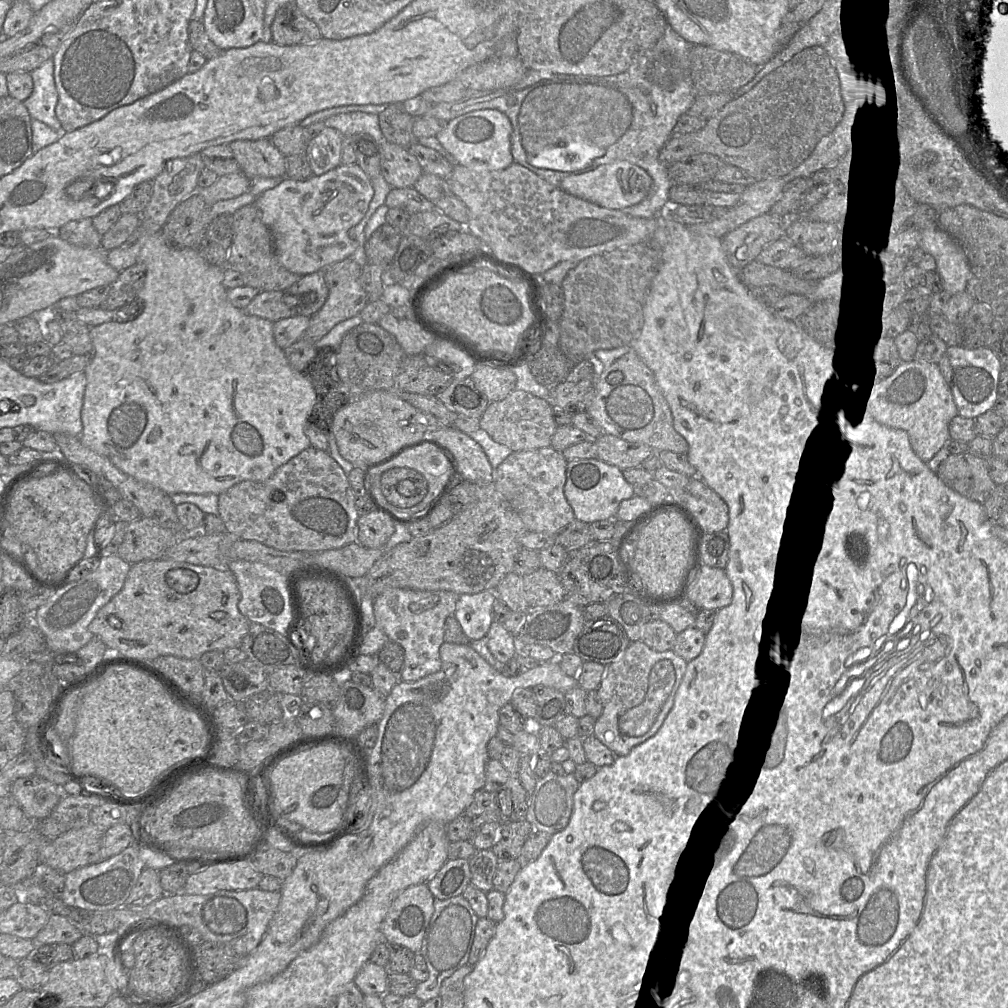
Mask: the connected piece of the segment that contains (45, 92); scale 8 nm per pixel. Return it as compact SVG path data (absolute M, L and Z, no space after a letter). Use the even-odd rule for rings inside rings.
M50 58L41 66L30 72L33 79L33 91L23 101L32 119L38 120L51 129L62 130L57 119L55 109L58 102L58 93L54 80L54 62Z

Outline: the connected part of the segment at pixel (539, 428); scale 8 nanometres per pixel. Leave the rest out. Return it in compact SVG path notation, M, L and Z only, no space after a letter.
M516 389L503 400L490 402L479 418L479 425L495 442L513 452L550 447L558 428L553 417L553 407L547 399Z

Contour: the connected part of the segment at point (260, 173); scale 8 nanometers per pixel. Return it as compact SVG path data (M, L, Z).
M270 139L236 140L228 146L248 179L286 177L285 156Z

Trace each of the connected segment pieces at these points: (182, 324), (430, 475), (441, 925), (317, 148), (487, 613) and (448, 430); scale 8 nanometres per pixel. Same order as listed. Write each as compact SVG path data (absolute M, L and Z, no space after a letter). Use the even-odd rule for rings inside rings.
M157 232L147 237L145 242L142 245L141 251L137 258L138 263L142 263L146 268L146 275L143 287L139 291L137 295L137 299L139 299L143 304L142 312L133 320L128 322L106 322L94 327L91 327L89 330L89 335L91 339L91 343L93 346L93 351L91 355L91 361L88 366L84 370L84 374L86 376L87 384L85 387L84 397L83 397L83 406L81 409L81 419L83 424L83 431L80 435L80 440L82 444L94 452L108 458L119 470L124 472L125 474L135 478L138 481L145 482L151 484L168 495L172 495L175 493L193 493L193 494L216 494L220 495L221 493L228 490L233 485L245 481L265 481L270 478L274 472L283 464L288 462L291 458L299 454L304 449L311 446L308 437L304 432L304 428L308 422L308 418L312 412L313 406L316 401L315 390L309 380L309 378L305 375L304 372L296 371L288 362L285 357L284 350L280 348L274 339L273 334L273 322L268 319L264 319L258 316L247 315L243 309L239 309L233 306L227 298L227 289L223 285L223 271L224 267L216 266L209 264L198 252L198 249L193 248L183 248L177 249L170 247L162 236L161 232Z
M426 444L403 452L394 460L380 465L370 472L373 493L379 504L401 518L409 519L424 511L438 496L448 475L448 462L436 447ZM392 468L411 468L427 481L428 491L424 499L411 508L397 508L384 498L380 480L382 474Z
M462 896L446 900L434 899L434 913L429 921L422 941L420 954L429 971L429 977L417 984L414 996L422 1003L438 997L442 982L460 967L468 964L475 928L479 917Z
M326 127L309 141L305 154L314 176L341 165L343 141L344 136L332 127Z
M494 591L459 595L453 617L470 641L488 634L493 623L492 606L496 599Z
M430 425L427 436L446 446L454 455L464 481L486 485L494 481L494 469L482 447L452 426Z

